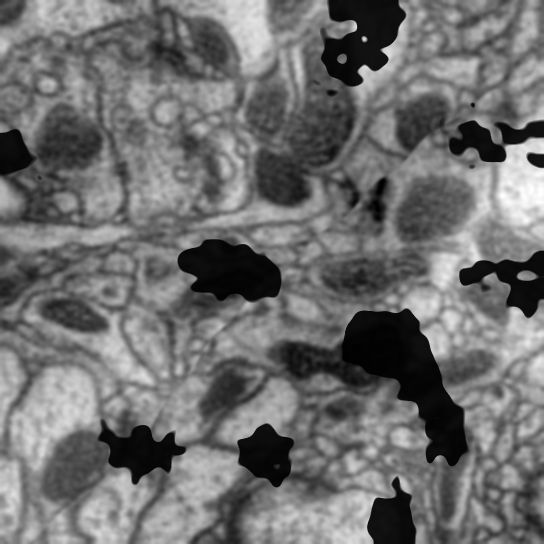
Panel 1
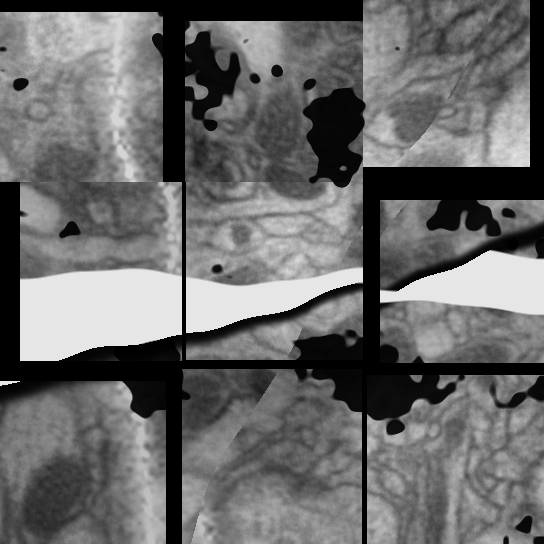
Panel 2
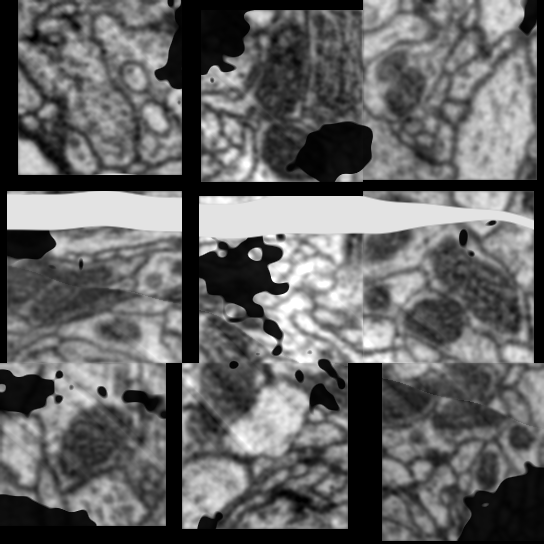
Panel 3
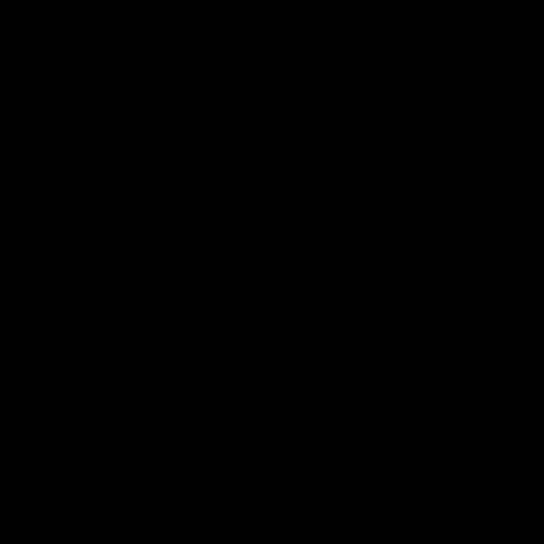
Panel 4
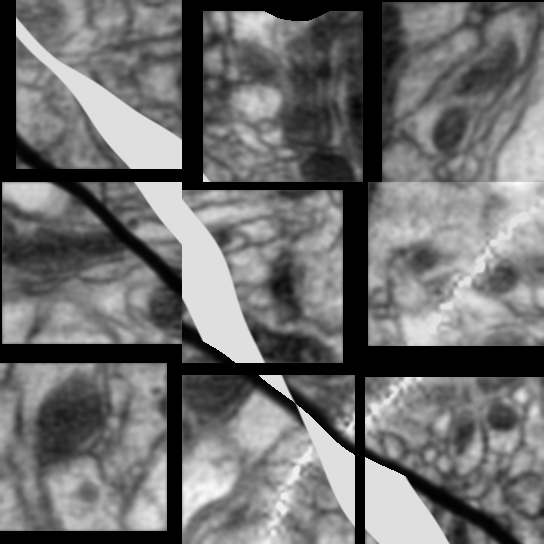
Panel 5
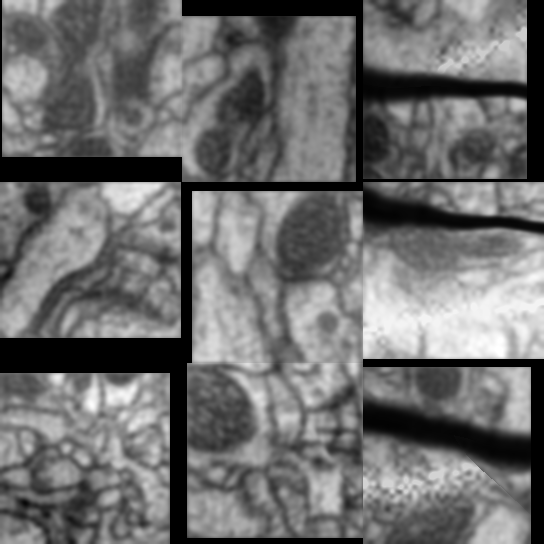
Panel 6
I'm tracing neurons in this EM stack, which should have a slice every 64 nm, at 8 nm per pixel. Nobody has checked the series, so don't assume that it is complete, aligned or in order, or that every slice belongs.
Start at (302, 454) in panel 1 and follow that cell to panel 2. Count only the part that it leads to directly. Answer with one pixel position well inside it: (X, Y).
(277, 449)

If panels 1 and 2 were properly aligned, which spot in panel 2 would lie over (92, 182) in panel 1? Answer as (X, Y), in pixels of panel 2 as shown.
(125, 191)

